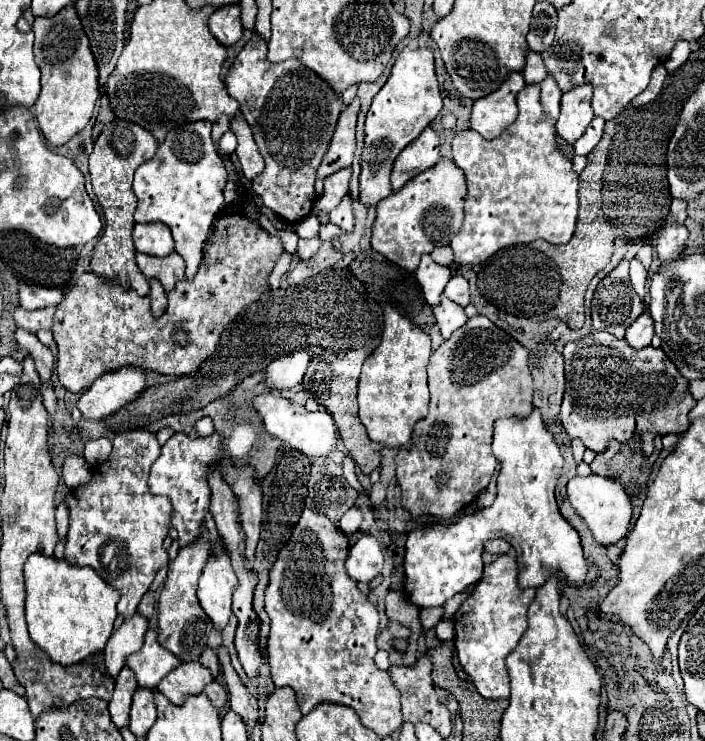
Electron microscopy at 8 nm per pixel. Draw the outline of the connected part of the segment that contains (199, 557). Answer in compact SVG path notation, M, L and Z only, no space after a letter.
M203 530L201 538L193 542L191 546L179 548L179 554L173 562L169 562L167 580L163 584L159 602L157 602L157 616L159 616L159 642L171 650L175 656L179 656L183 662L199 660L203 648L207 646L207 636L213 630L211 620L207 618L205 610L201 608L197 600L197 580L201 576L201 570L207 562L211 544L207 538L207 530Z

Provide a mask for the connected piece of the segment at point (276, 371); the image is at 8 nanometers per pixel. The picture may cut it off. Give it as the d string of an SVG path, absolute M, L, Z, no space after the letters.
M305 350L281 356L265 368L265 378L261 384L271 392L289 390L303 380L309 360L311 360L311 354L307 354Z

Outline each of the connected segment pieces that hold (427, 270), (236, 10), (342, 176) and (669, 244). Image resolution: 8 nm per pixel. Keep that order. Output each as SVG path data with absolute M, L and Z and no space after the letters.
M425 254L415 272L415 278L417 278L419 286L423 288L425 300L431 306L435 306L435 304L439 304L443 288L451 278L451 270L447 266L439 266L437 262L433 262L433 258L429 254Z
M229 4L229 6L217 8L209 18L209 30L223 46L233 46L243 34L241 6Z
M345 168L345 170L339 170L339 172L327 176L325 178L325 190L317 198L315 208L313 208L315 214L331 212L341 202L341 198L349 192L349 180L351 180L351 168Z
M675 224L675 226L667 226L665 230L661 230L661 242L657 242L657 254L663 266L675 264L679 260L679 254L687 248L687 238L689 232L685 226Z

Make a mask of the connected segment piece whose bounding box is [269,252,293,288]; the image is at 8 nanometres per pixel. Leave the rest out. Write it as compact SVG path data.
M283 252L283 258L279 258L279 262L275 264L275 270L271 272L273 276L269 278L269 282L271 282L271 286L273 286L273 288L279 288L281 274L285 274L285 272L289 270L289 262L291 262L291 258L293 258L293 254L287 254L287 252Z

